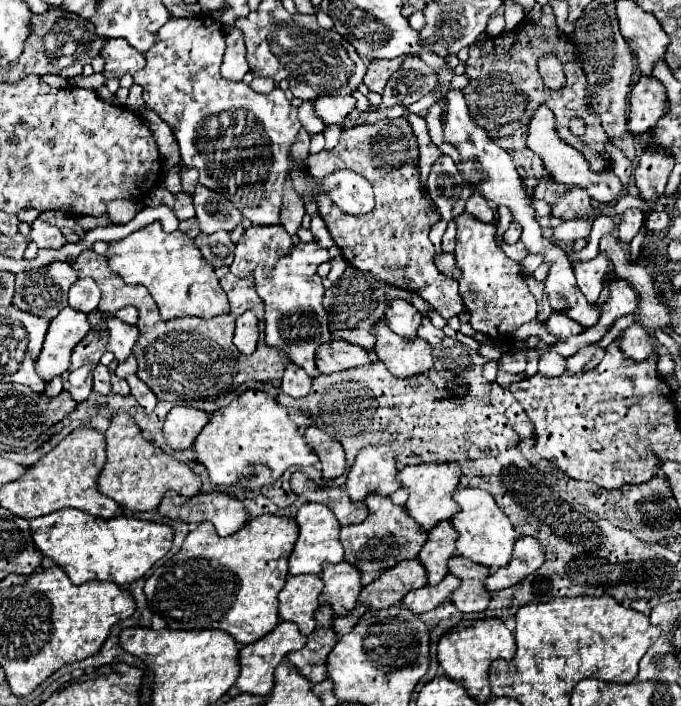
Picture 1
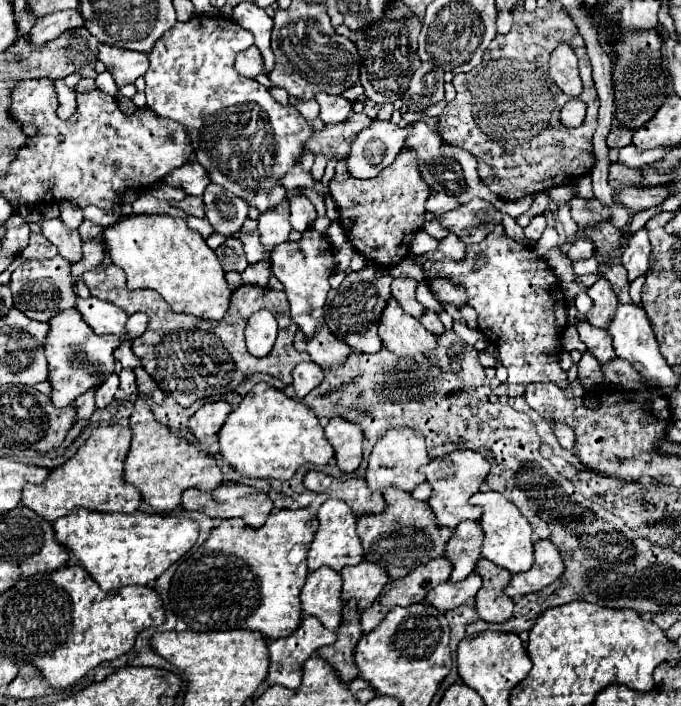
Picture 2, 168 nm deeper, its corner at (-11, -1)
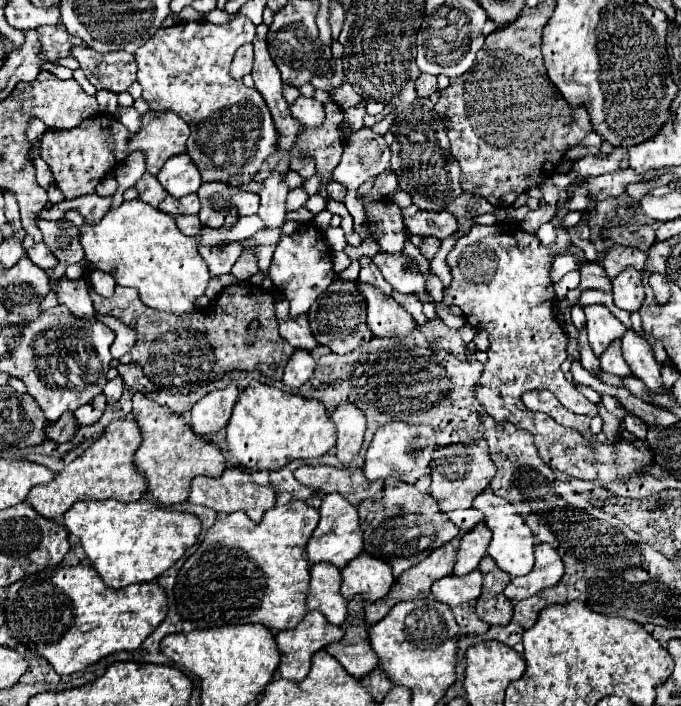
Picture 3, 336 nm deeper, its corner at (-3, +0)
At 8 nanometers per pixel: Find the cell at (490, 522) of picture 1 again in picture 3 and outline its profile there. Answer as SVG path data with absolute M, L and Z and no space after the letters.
M488 490L474 498L474 508L484 512L486 526L494 532L492 542L488 546L488 554L510 576L526 576L534 566L534 536L532 536L528 524L524 522L524 518L514 510L514 506L508 500L500 498Z

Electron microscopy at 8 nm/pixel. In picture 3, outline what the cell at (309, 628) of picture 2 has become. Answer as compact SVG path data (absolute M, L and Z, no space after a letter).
M318 610L308 612L296 628L276 634L276 642L282 652L278 666L280 676L294 682L304 680L310 672L312 656L340 638L344 638L342 628L332 626Z

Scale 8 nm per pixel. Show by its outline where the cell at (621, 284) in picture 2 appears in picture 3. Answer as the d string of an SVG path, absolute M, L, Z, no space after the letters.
M582 262L582 266L580 266L580 276L582 276L580 286L578 286L576 290L572 290L572 292L566 294L566 298L568 298L572 304L580 298L580 294L582 294L584 290L604 290L604 292L612 292L612 282L610 282L610 278L604 274L604 268L602 268L600 264Z

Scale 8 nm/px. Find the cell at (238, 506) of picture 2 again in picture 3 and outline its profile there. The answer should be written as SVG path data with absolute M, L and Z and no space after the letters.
M226 468L220 478L208 478L208 476L198 476L192 480L192 492L190 492L190 502L192 504L202 504L208 508L214 508L216 512L236 512L244 510L254 522L260 522L266 510L270 510L276 504L276 492L270 486L260 486L256 484L248 472L240 468Z

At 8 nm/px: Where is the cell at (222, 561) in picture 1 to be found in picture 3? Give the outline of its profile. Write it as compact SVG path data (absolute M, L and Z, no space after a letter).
M292 500L284 506L270 508L260 524L252 522L242 510L218 518L216 524L206 532L204 542L178 572L174 588L178 614L198 628L250 622L260 622L272 632L296 628L298 622L308 614L306 592L310 582L310 562L306 556L306 542L310 540L316 524L318 510L302 500Z

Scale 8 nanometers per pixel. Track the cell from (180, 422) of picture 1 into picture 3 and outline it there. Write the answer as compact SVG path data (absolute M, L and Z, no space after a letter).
M230 382L226 388L208 392L192 408L192 430L198 436L212 436L226 428L238 394L240 390L234 382Z

